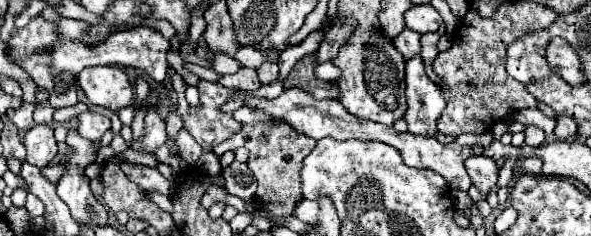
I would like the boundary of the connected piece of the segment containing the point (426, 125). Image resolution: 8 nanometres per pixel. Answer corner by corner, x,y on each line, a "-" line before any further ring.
414,57
406,63
406,115
402,117
408,125
408,133
414,135
436,135
436,119
446,107
442,91
424,71
422,57

